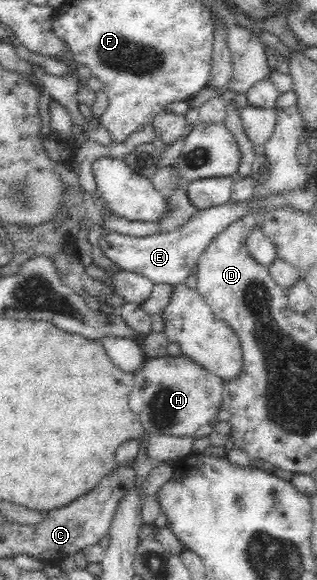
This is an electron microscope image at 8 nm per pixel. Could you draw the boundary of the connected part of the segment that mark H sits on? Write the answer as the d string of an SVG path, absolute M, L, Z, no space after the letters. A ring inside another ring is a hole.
M162 356L146 358L144 364L134 372L134 386L129 396L129 407L145 428L147 434L166 434L170 436L194 436L201 426L210 424L219 413L222 402L223 380L208 372L188 356Z

